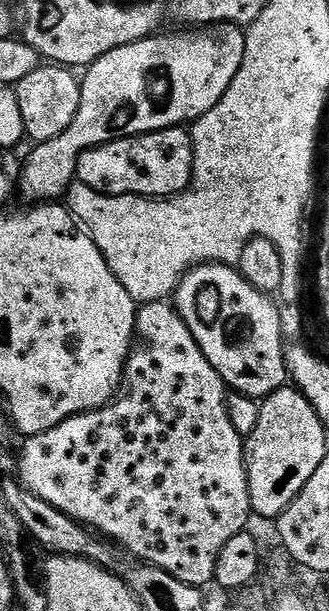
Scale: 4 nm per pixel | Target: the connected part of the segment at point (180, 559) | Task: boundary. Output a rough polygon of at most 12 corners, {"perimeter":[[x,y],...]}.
{"perimeter":[[144,303],[117,397],[16,473],[205,588],[251,519],[225,381]]}

